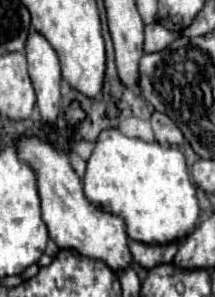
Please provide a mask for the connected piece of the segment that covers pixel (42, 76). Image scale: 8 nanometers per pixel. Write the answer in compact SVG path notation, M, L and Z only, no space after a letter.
M30 32L26 42L28 74L36 90L36 106L44 124L56 124L60 116L60 60L50 42L38 34Z

